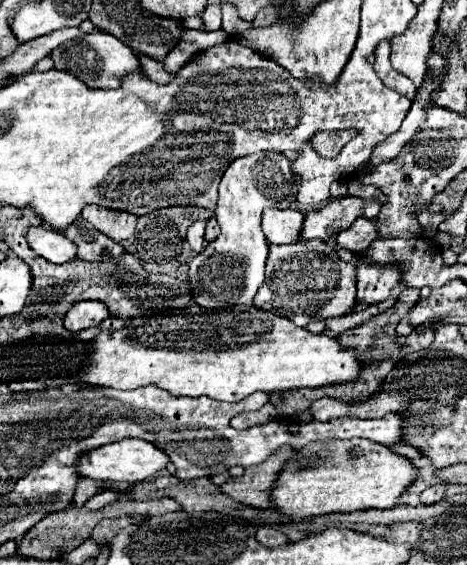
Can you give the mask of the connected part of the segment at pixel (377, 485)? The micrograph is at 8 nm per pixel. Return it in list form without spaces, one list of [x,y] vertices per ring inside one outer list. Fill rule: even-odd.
[[[331,438],[327,442],[311,442],[311,446],[303,450],[293,450],[293,456],[283,464],[271,490],[271,504],[279,514],[293,520],[333,512],[393,508],[399,496],[417,478],[417,472],[419,470],[407,458],[371,440]],[[295,466],[309,468],[295,470]]]

